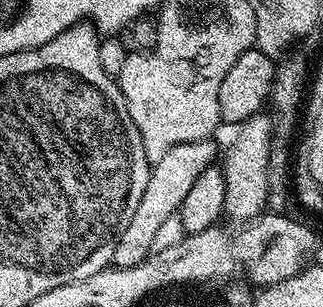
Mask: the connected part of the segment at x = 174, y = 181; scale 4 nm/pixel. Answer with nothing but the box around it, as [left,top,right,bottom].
[117,138,219,260]

